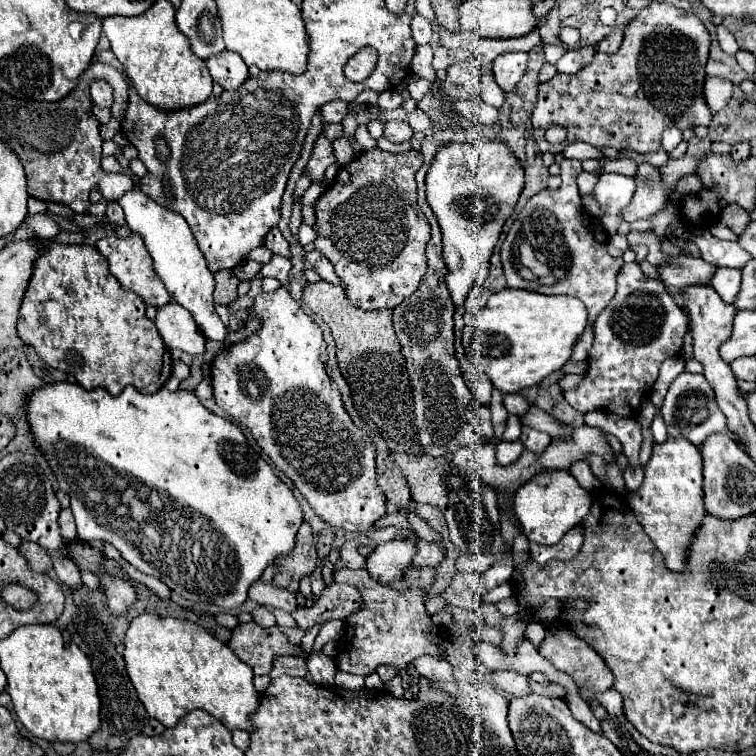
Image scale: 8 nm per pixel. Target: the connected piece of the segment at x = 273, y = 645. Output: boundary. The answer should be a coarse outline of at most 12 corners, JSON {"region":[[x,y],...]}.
{"region":[[237,625],[231,651],[255,675],[279,655],[297,655],[279,627]]}

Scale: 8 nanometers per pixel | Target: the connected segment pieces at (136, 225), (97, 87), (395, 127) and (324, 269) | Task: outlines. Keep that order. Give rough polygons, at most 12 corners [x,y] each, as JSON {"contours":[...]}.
{"contours":[[[123,195],[171,299],[207,339],[225,341],[215,279],[181,215]],[[107,81],[91,83],[91,99],[99,107],[111,107],[113,89]],[[387,121],[385,137],[403,143],[413,137],[413,129],[403,121]],[[321,251],[307,253],[307,261],[323,281],[341,285],[331,261]]]}

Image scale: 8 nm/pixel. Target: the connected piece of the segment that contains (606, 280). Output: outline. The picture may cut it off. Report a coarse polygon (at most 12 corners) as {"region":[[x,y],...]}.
{"region":[[577,191],[527,201],[503,241],[509,287],[577,297],[589,325],[623,259]]}

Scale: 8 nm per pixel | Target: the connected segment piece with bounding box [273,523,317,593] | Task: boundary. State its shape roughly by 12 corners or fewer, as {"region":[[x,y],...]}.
{"region":[[303,523],[297,545],[279,567],[273,585],[291,593],[315,569],[311,525]]}

